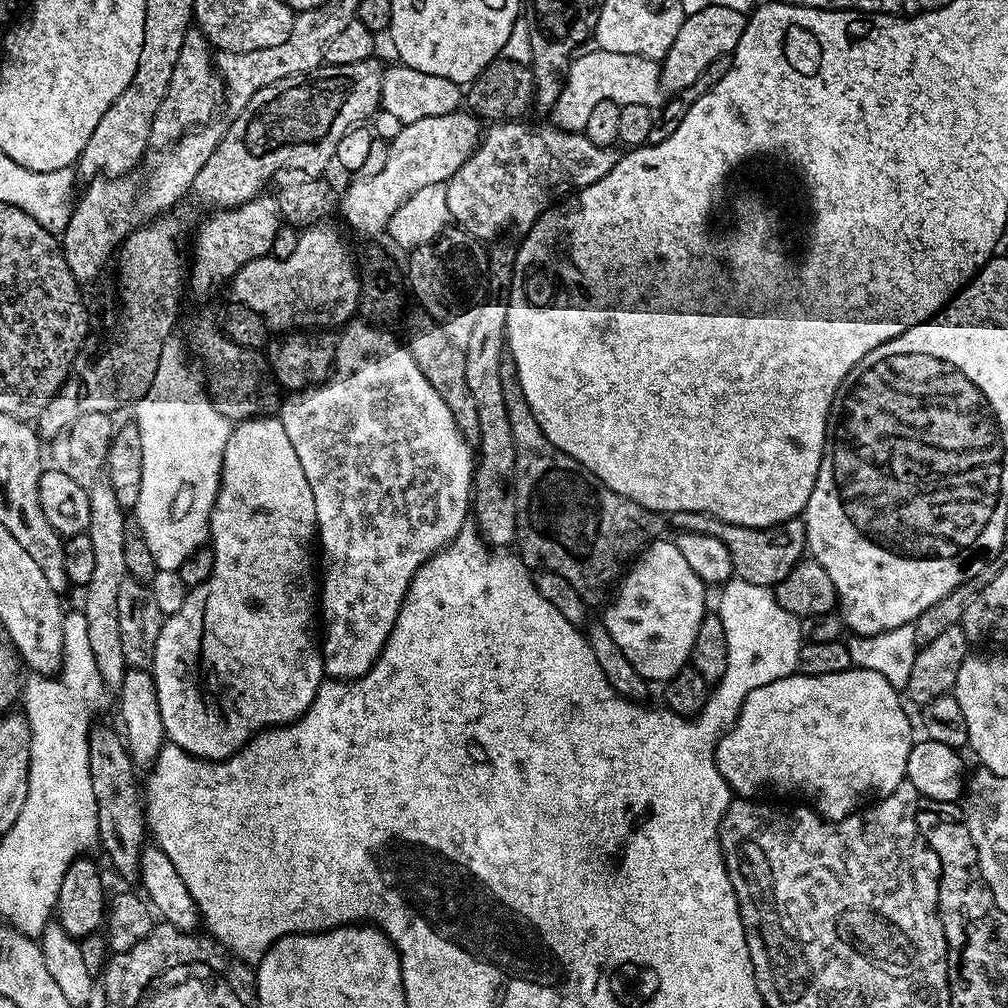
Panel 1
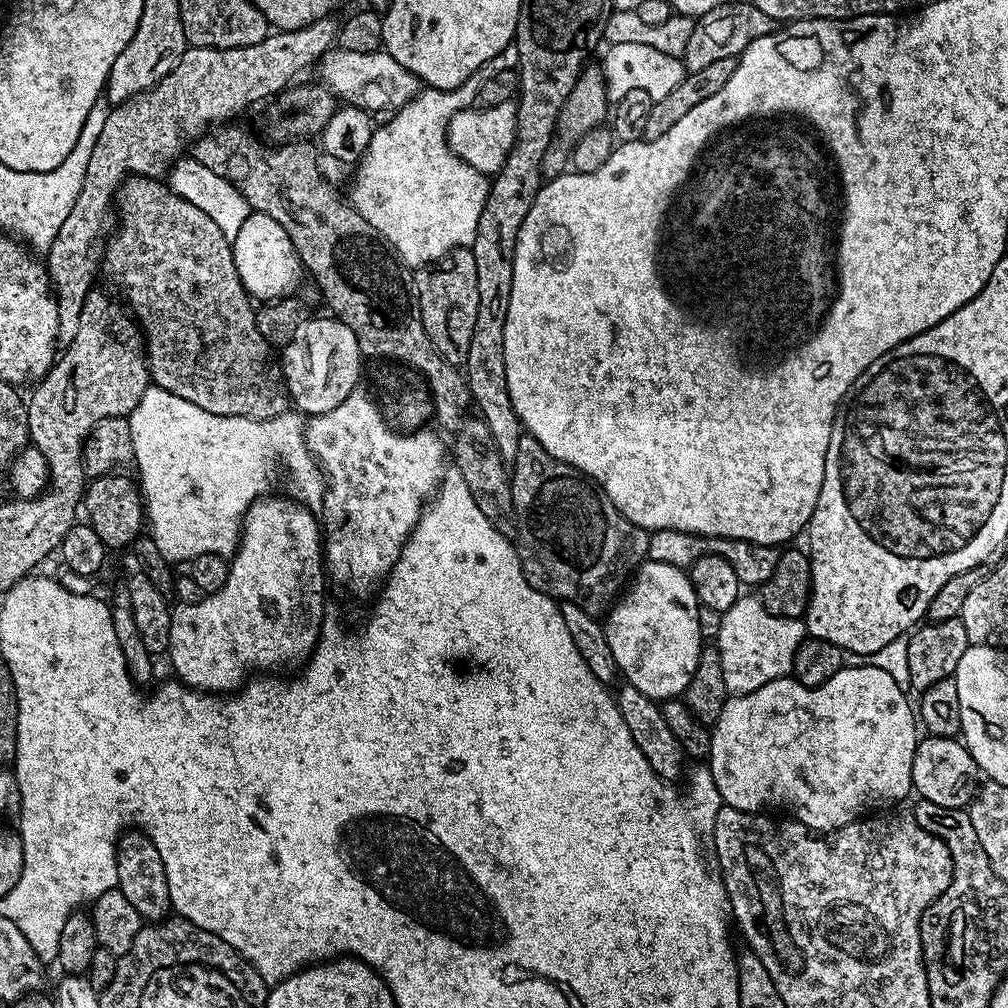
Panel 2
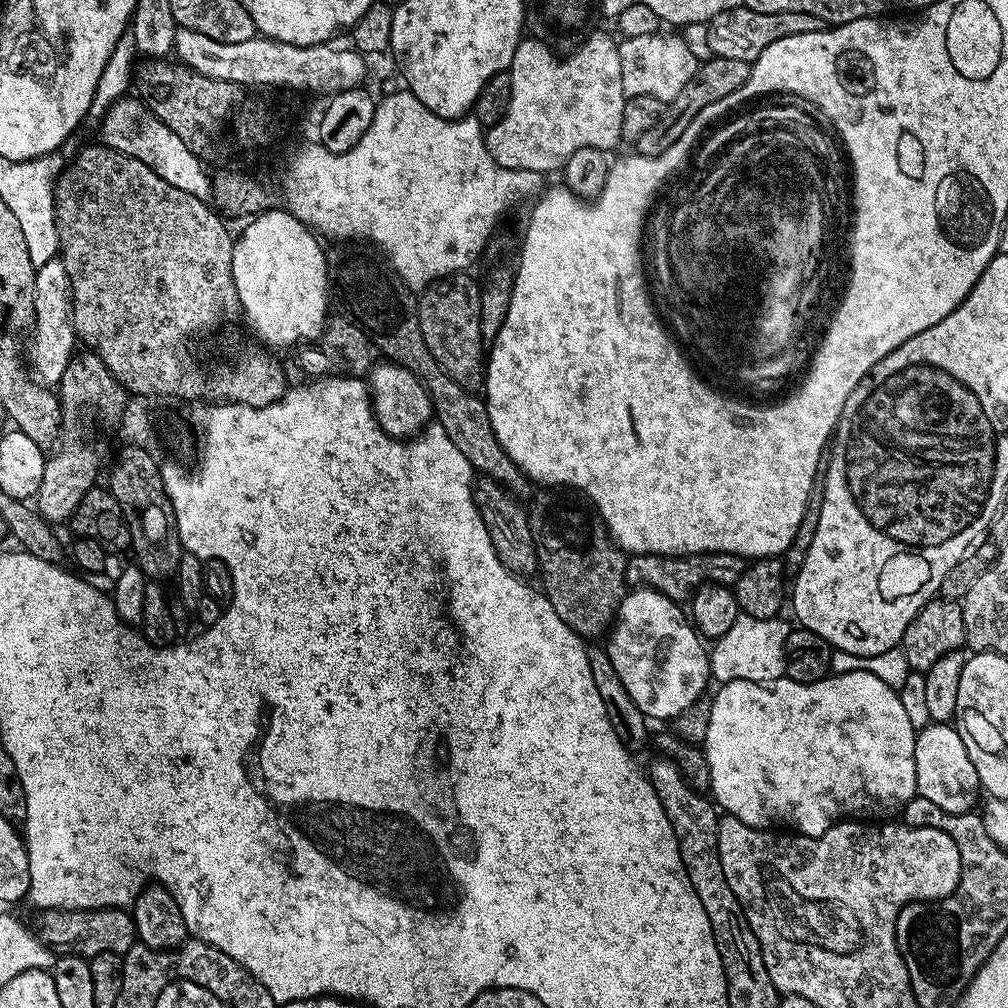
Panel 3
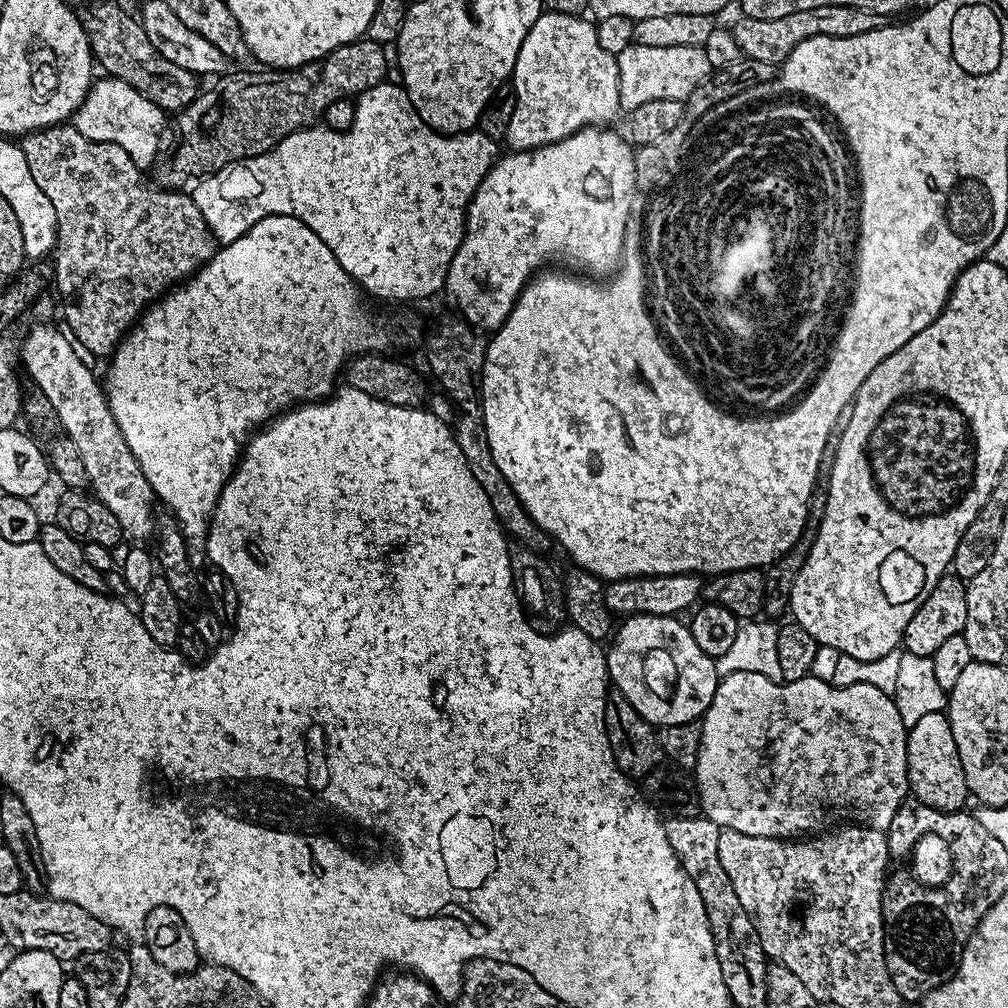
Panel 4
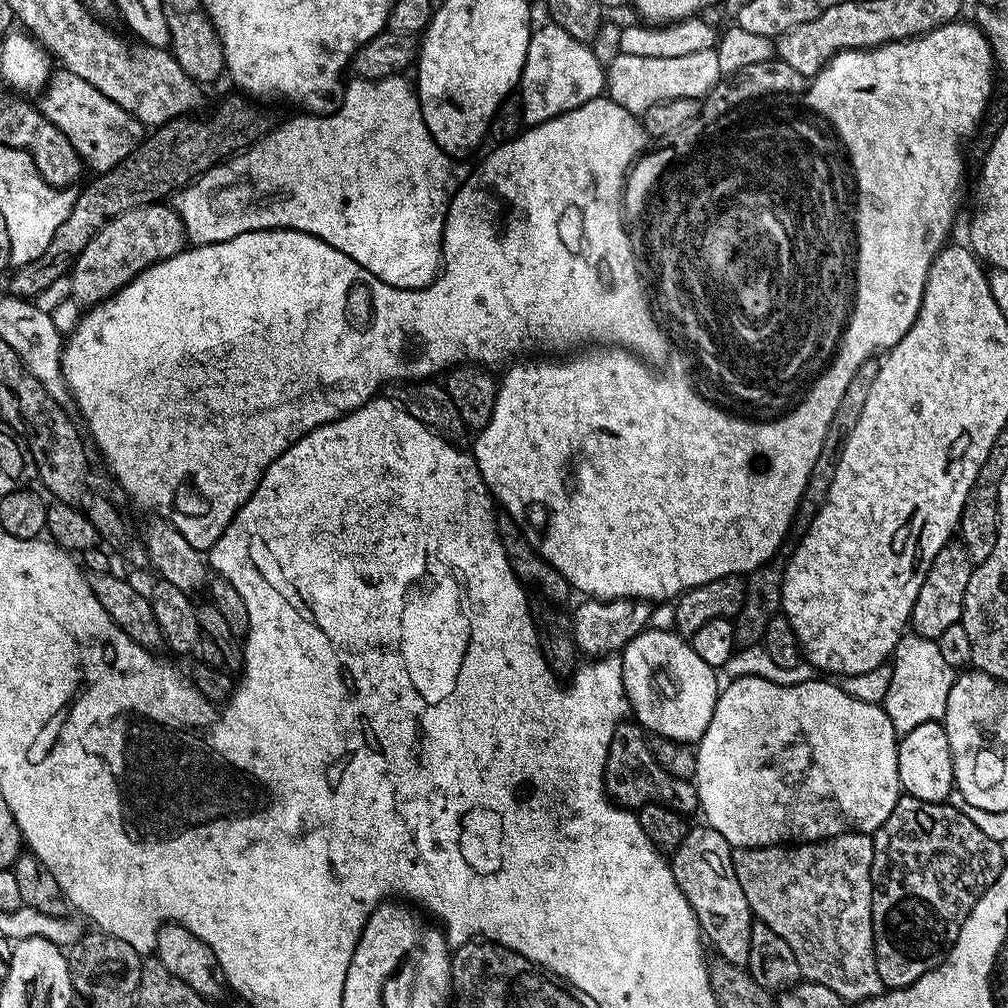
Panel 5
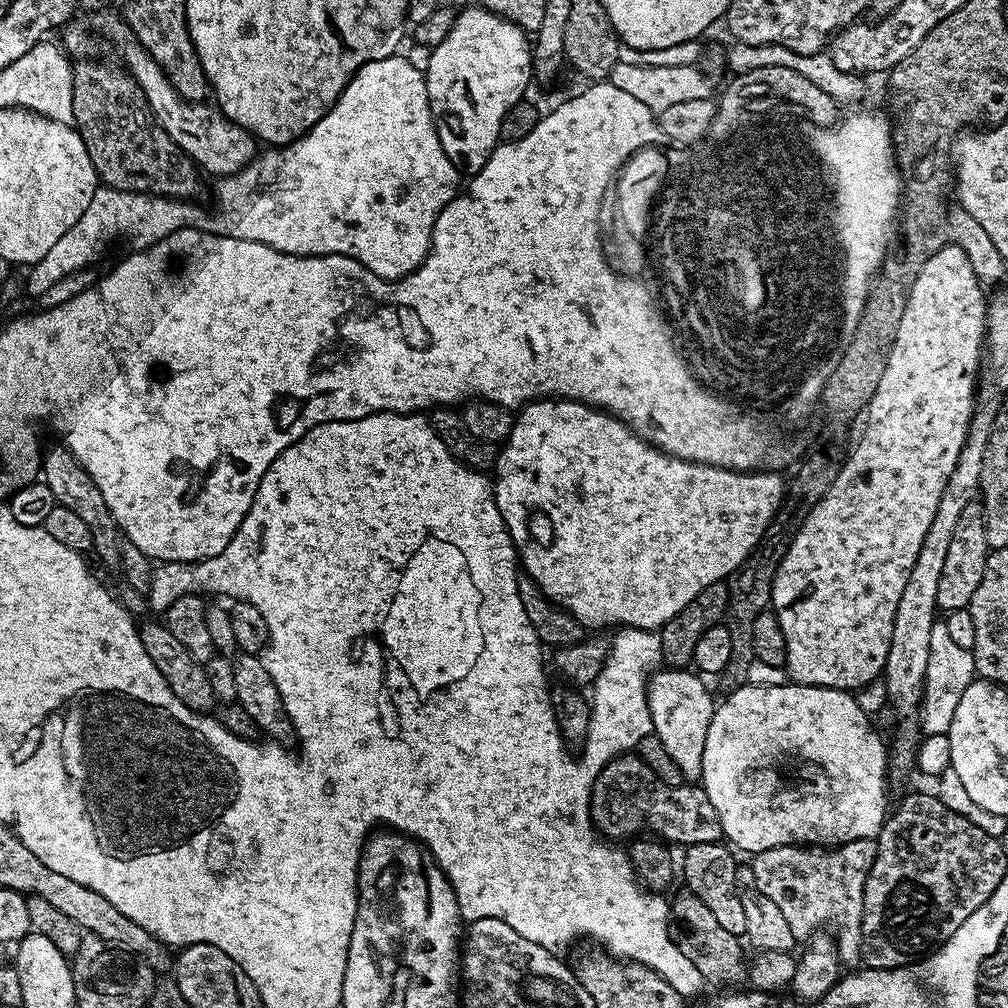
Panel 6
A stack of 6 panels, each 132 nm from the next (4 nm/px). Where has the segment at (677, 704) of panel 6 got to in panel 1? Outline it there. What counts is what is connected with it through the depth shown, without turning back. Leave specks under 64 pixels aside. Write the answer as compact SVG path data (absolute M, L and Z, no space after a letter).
M661 538L653 540L632 561L615 592L616 601L602 616L610 638L622 646L622 654L630 658L630 666L644 680L671 680L692 659L694 638L698 638L698 626L706 615L706 585L690 570L686 558L682 558L682 550L671 539Z

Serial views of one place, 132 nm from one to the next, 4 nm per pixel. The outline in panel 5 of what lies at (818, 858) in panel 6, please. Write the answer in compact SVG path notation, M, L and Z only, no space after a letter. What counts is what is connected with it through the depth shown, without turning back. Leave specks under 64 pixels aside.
M858 831L795 846L737 848L732 853L734 874L738 874L738 886L746 894L753 917L770 926L778 938L786 938L790 950L794 950L794 958L798 958L803 979L830 986L845 1002L869 1000L885 991L876 965L872 929L873 858L872 836Z

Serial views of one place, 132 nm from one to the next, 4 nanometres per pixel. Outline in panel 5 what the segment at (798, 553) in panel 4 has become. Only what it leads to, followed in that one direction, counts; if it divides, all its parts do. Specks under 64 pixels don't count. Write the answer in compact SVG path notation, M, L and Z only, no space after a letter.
M870 359L854 374L850 386L846 386L846 394L840 396L838 410L828 427L826 442L822 442L822 450L818 462L814 462L814 470L810 470L810 478L806 482L806 490L800 499L800 505L796 507L796 516L792 519L792 524L788 527L788 536L784 539L779 554L767 560L765 564L747 573L744 585L746 586L746 602L742 602L742 610L734 617L736 625L736 643L740 648L751 648L759 645L766 634L766 622L769 616L777 615L781 611L780 587L784 581L784 571L788 565L788 557L800 545L800 539L804 537L804 532L808 526L814 522L816 515L820 513L820 508L826 502L830 486L834 482L834 470L836 461L840 458L840 450L844 447L846 438L858 422L862 414L862 406L866 402L866 394L870 394L870 386L874 386L874 378L880 369L879 363L875 359Z

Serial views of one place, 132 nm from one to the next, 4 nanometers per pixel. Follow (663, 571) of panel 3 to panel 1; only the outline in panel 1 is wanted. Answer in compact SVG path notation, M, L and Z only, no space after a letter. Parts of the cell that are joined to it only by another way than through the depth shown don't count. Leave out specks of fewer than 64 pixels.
M673 512L670 516L670 524L676 527L677 533L693 532L694 534L710 534L710 538L718 538L730 550L734 562L734 573L739 579L746 582L754 582L754 586L766 586L772 588L800 560L805 559L808 539L804 529L803 519L787 520L785 524L777 524L775 528L747 528L746 526L734 526L730 522L722 522L710 514L701 512Z

